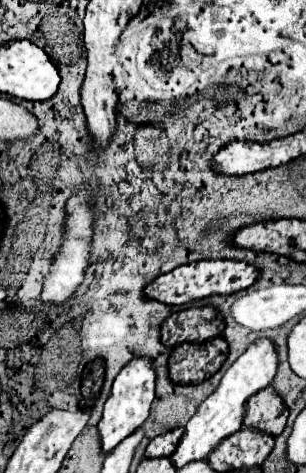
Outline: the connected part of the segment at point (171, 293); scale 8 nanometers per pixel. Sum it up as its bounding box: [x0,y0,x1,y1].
[144,261,258,305]

